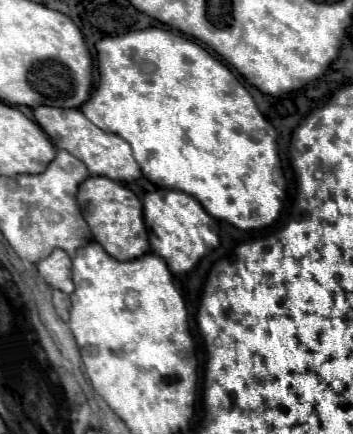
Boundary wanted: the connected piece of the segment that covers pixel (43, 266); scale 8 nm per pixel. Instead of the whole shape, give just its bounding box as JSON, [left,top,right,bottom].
[37,249,73,293]

